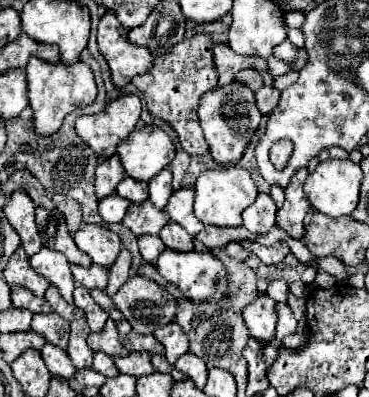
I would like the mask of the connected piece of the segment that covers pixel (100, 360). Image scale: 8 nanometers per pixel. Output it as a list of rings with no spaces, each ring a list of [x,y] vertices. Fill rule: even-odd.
[[[95,352],[93,370],[101,372],[101,374],[103,374],[103,376],[107,376],[107,378],[115,378],[115,376],[119,374],[119,370],[117,370],[117,368],[115,368],[115,364],[113,364],[113,358],[111,358],[111,356],[107,356],[107,354],[103,354],[103,352]]]

